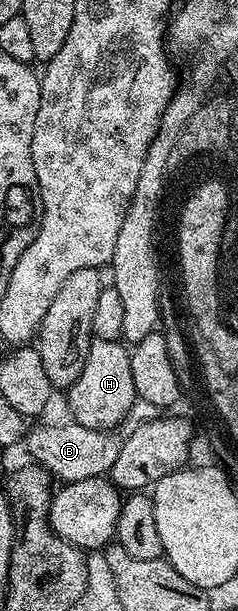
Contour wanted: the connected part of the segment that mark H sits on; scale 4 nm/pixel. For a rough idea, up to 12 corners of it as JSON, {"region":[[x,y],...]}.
{"region":[[94,338],[70,385],[73,421],[113,430],[136,395],[130,350]]}

